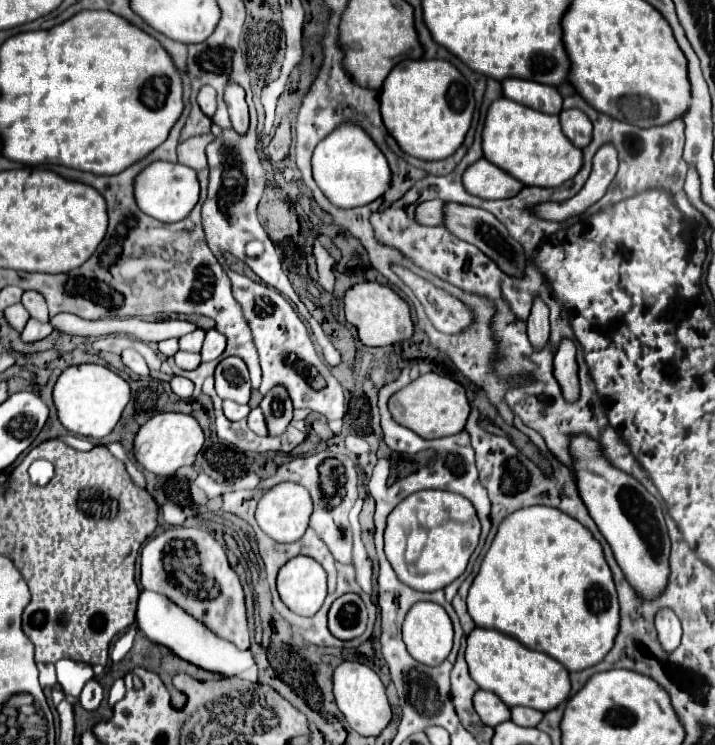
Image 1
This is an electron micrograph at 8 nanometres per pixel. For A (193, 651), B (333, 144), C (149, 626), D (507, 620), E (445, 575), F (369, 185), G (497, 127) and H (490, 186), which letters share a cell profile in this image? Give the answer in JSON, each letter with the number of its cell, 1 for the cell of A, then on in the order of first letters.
{"A":1,"B":2,"C":1,"D":3,"E":4,"F":2,"G":5,"H":6}

